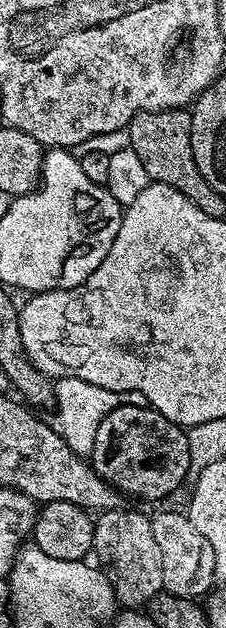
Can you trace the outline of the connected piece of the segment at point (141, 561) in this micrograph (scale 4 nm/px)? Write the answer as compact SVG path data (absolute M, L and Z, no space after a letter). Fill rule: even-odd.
M120 507L100 512L94 520L95 555L101 559L111 585L114 587L116 602L122 608L142 608L162 592L161 557L156 540L153 539L150 516L133 509Z

